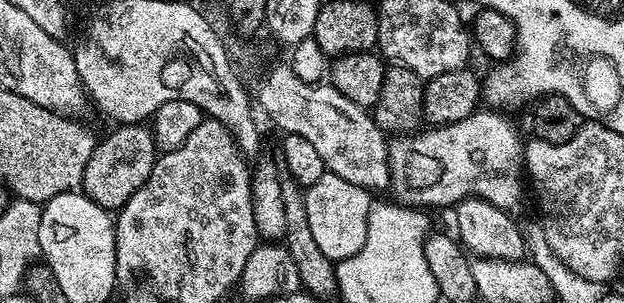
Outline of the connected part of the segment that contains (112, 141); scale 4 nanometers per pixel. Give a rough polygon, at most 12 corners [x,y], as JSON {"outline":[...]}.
{"outline":[[122,124],[95,145],[81,193],[117,212],[150,181],[151,127]]}

